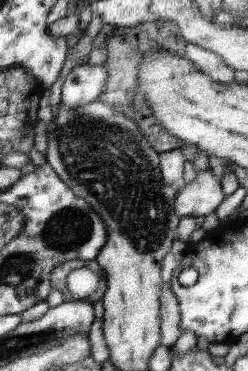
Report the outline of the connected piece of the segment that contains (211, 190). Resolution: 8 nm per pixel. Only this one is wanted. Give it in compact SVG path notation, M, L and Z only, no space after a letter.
M211 169L205 172L197 173L195 180L189 184L181 184L181 189L176 193L176 212L181 214L181 217L192 215L199 217L200 215L207 216L215 209L219 209L221 203L224 203L225 193L221 191L221 183L219 178L213 177Z

